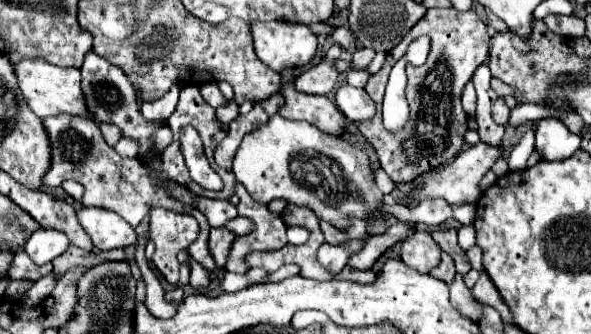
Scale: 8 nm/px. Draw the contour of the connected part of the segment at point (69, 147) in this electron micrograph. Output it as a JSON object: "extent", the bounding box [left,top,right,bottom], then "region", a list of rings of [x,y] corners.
{"extent":[41,115,219,273],"region":[[[53,115],[49,119],[41,119],[49,143],[51,143],[51,167],[43,175],[43,185],[47,187],[57,187],[67,179],[73,179],[85,187],[83,195],[83,205],[95,205],[95,207],[105,207],[115,213],[119,213],[131,227],[135,227],[147,211],[153,207],[161,207],[167,211],[181,211],[189,213],[199,221],[199,235],[197,239],[189,245],[191,257],[201,263],[207,271],[219,273],[213,257],[209,255],[207,249],[207,237],[209,237],[209,223],[205,215],[201,215],[193,207],[183,207],[179,201],[171,199],[159,185],[153,183],[151,179],[151,169],[143,167],[137,159],[123,159],[113,147],[109,147],[99,131],[99,125],[91,117],[79,117],[79,115]]]}

